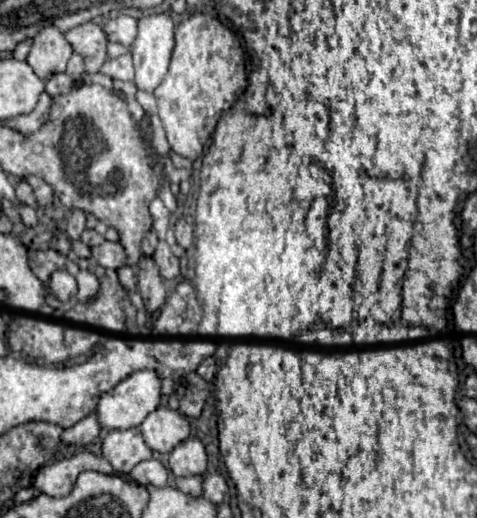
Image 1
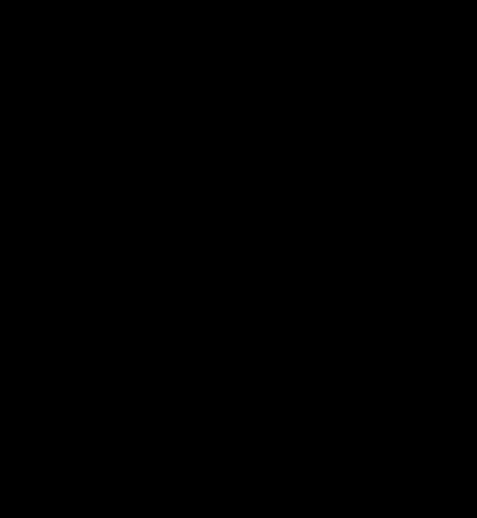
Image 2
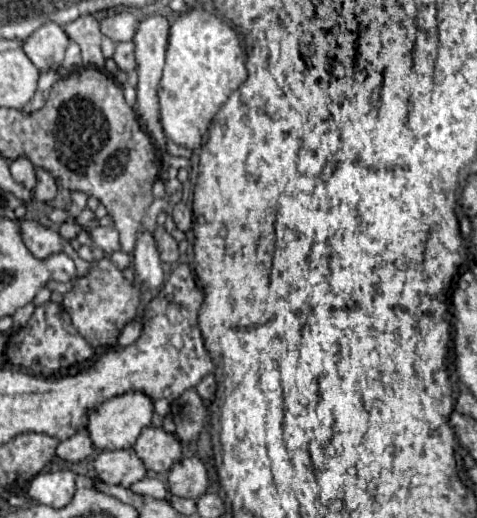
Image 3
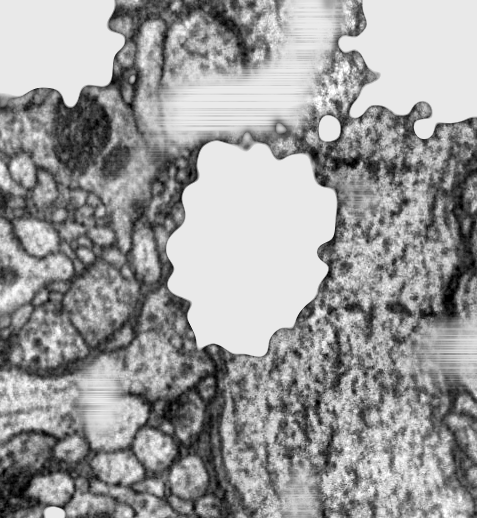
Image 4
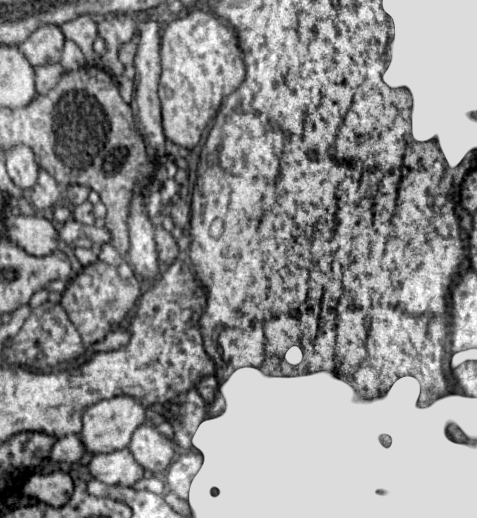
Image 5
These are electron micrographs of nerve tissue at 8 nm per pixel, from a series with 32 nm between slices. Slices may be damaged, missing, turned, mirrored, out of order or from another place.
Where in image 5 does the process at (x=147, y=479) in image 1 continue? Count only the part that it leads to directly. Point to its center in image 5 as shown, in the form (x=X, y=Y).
(x=152, y=484)

